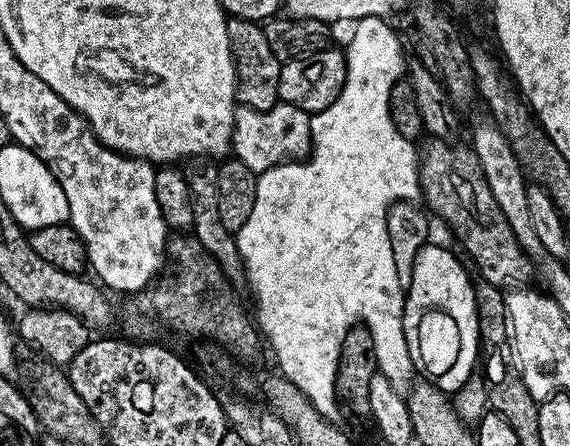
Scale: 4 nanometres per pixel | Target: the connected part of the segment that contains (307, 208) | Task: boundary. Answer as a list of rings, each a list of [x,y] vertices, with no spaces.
[[[366,16],[354,25],[355,33],[352,34],[351,41],[345,44],[347,77],[343,83],[341,94],[335,99],[333,106],[329,106],[311,116],[311,151],[309,155],[300,160],[284,161],[258,175],[255,183],[253,210],[250,211],[249,218],[246,219],[241,230],[235,234],[238,242],[238,252],[241,254],[243,262],[246,283],[249,282],[252,290],[256,293],[257,318],[255,317],[255,320],[266,341],[268,338],[271,344],[280,366],[278,368],[280,373],[287,380],[293,382],[309,398],[311,405],[319,414],[332,422],[337,420],[339,408],[341,409],[335,388],[341,346],[344,344],[345,334],[351,328],[356,327],[358,323],[362,322],[370,337],[373,338],[378,373],[389,378],[395,392],[406,393],[415,378],[414,364],[404,334],[403,297],[405,292],[404,289],[398,286],[397,271],[393,264],[393,253],[389,244],[389,234],[386,233],[386,212],[393,203],[399,201],[415,202],[420,199],[420,157],[417,155],[417,148],[415,152],[416,145],[410,140],[401,138],[401,134],[397,134],[397,126],[393,126],[393,118],[389,114],[389,94],[395,83],[404,75],[405,60],[403,64],[403,48],[399,45],[399,36],[386,24],[387,22],[382,16]]]

